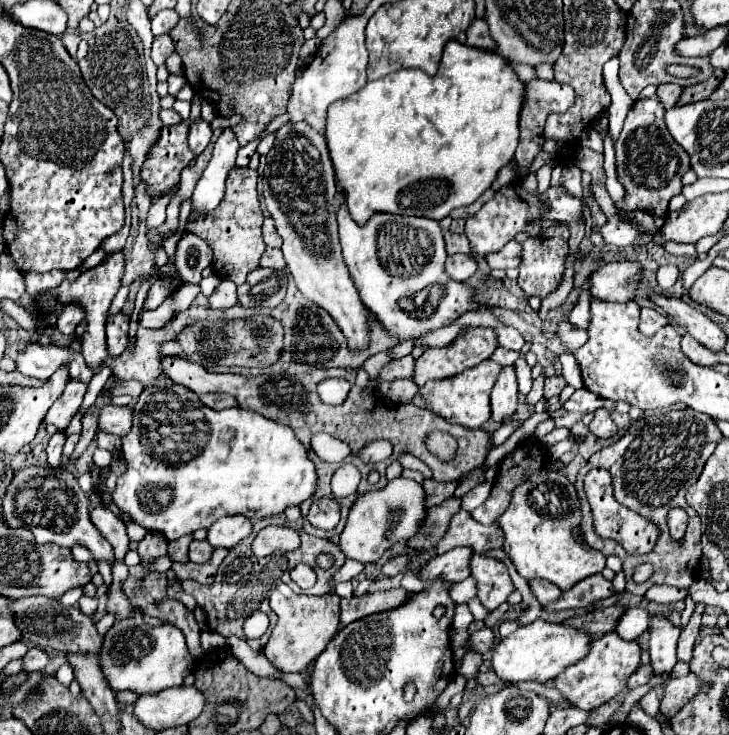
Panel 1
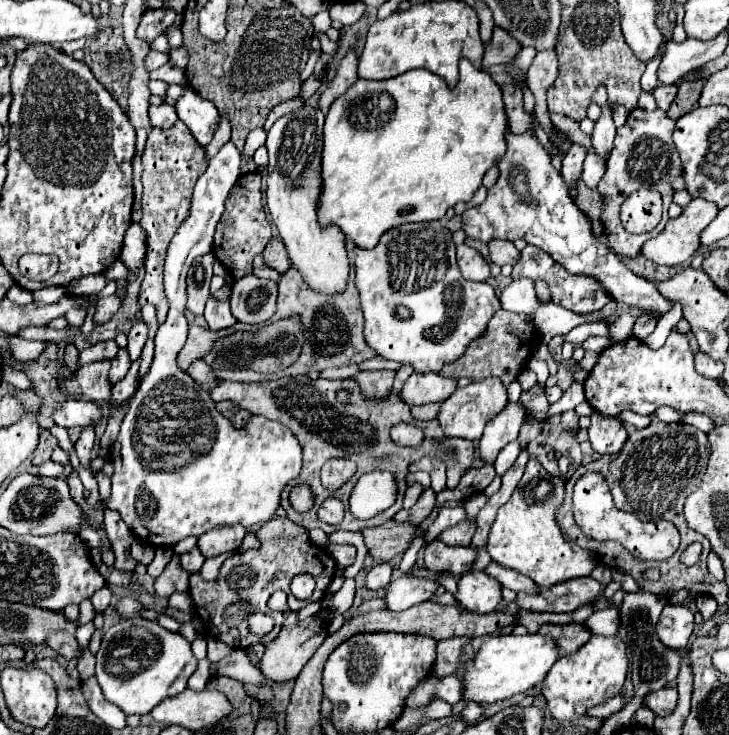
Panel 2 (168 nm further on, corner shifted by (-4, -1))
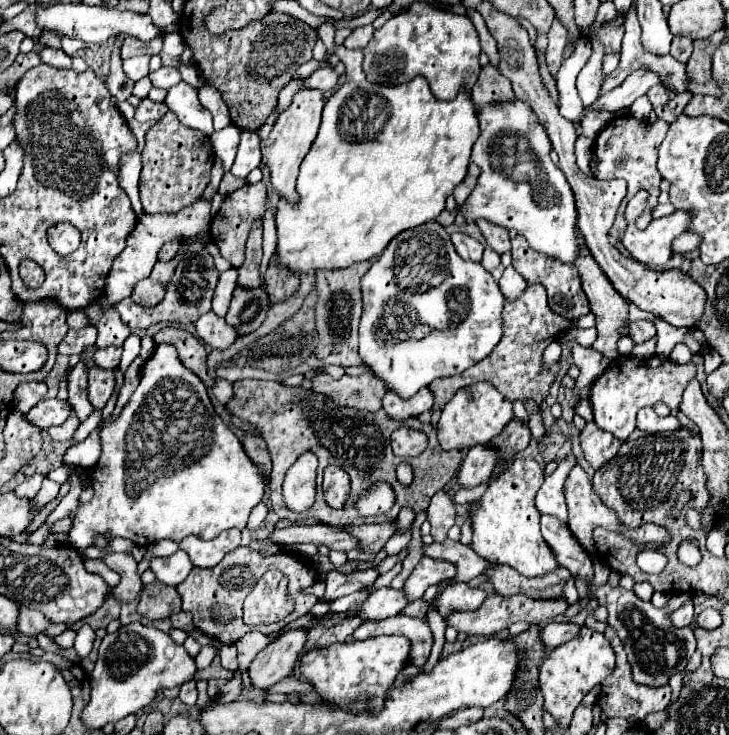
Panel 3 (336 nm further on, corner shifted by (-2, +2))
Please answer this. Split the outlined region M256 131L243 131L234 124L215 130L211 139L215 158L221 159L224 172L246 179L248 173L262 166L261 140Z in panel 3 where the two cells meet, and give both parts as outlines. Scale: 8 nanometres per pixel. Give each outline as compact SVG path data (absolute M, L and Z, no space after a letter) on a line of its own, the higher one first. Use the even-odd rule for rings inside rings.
M229 124L221 130L215 130L211 139L215 158L221 159L224 172L229 172L236 158L237 147L241 136L241 130L234 124Z
M256 131L241 132L236 158L230 168L230 173L237 178L246 179L248 173L258 166L262 166L261 140L258 137Z

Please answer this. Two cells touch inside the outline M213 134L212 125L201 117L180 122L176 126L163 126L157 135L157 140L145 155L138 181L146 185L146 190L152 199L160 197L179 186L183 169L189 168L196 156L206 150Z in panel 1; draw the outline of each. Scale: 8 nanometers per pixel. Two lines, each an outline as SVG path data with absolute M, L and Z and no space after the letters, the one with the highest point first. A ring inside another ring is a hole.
M201 117L191 119L188 128L187 143L193 154L198 156L206 150L206 147L210 144L212 134L212 125L206 119Z
M191 119L180 122L176 126L163 126L157 135L157 140L154 141L152 148L145 155L137 179L146 185L147 193L152 199L178 187L183 169L189 168L190 163L196 160L196 154L193 154L187 143L189 123L191 123Z

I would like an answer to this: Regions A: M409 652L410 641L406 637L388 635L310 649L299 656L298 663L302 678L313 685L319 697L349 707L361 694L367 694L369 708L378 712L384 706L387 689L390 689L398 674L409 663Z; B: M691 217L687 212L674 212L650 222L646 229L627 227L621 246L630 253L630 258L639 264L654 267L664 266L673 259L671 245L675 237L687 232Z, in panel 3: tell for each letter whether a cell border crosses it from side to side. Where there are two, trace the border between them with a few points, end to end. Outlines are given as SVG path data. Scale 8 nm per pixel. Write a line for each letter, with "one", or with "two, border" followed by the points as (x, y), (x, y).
A: one
B: one

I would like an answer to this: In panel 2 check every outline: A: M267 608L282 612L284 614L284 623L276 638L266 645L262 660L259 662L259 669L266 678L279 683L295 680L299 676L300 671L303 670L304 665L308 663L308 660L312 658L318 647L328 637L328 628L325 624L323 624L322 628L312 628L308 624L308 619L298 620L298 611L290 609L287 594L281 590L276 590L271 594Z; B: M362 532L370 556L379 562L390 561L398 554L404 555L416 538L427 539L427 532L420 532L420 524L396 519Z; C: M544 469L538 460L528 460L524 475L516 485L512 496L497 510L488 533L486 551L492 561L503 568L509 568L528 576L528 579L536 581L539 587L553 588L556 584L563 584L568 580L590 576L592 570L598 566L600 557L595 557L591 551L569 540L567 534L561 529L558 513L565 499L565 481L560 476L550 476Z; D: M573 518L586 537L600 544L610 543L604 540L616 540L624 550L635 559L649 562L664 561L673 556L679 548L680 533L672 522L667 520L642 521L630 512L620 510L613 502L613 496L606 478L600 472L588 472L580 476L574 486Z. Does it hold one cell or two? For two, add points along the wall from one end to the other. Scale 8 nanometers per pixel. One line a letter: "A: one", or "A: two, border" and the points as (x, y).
A: one
B: one
C: one
D: one

